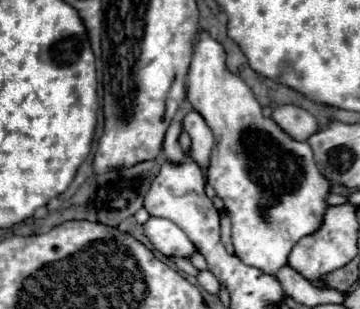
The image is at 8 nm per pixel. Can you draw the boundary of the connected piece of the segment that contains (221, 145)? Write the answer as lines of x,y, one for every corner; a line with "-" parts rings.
199,31
195,35
193,59
187,75
187,101
193,105
195,111
203,115
203,119
215,135
215,149
207,167
207,183
223,199
225,211
231,217
235,255
245,265
257,267
267,275
275,277
277,271
287,265
289,251
293,249
293,245
301,237
311,235
321,227
325,211
329,209
327,195
331,193
331,185
321,175
309,143
285,135
285,131
281,131
281,127
277,127
273,119
263,117
263,109
255,99
253,91
239,75
227,69
225,59
227,53
223,45
215,41
209,35
209,31

